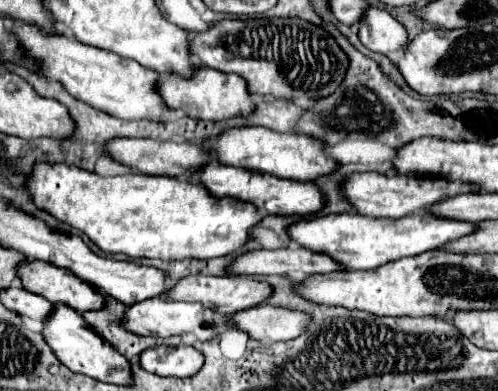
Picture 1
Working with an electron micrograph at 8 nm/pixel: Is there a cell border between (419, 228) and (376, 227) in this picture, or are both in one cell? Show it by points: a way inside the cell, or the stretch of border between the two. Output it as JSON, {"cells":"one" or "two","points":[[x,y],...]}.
{"cells":"one","points":[[418,234],[386,236]]}

